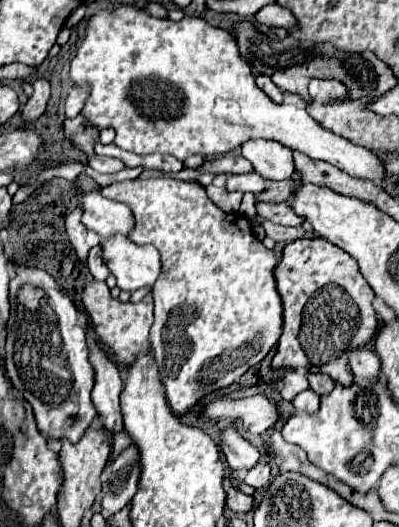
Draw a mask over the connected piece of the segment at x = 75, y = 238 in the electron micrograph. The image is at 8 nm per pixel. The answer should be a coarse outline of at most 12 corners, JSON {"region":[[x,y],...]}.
{"region":[[81,208],[65,218],[69,242],[81,260],[101,238],[81,222]]}

